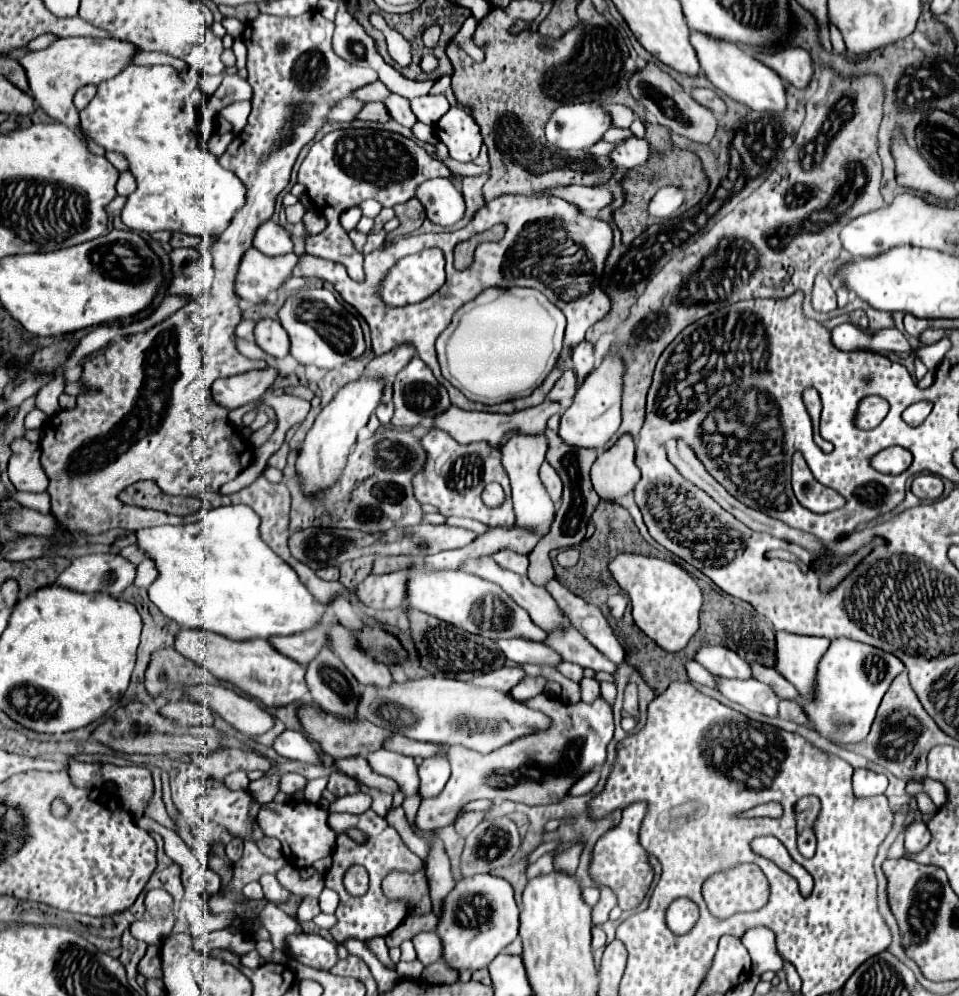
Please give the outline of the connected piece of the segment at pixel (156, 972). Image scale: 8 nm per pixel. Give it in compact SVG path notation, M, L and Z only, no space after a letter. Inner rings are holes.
M149 945L145 957L141 959L141 963L139 963L139 967L137 967L137 971L139 971L143 977L147 977L147 979L151 979L151 977L161 979L161 977L163 977L163 973L161 973L161 971L163 971L163 969L161 969L161 955L159 955L159 947L157 947L157 945Z

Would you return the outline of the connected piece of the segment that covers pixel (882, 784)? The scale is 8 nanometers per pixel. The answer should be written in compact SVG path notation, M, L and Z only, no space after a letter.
M855 769L853 773L853 793L855 797L875 797L885 793L887 787L887 777L873 773L873 771L865 771L865 769Z

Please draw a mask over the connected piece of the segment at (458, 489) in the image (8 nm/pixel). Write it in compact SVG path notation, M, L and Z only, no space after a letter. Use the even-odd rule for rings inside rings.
M431 429L429 435L423 437L421 445L425 447L429 459L425 465L425 473L415 475L415 497L419 503L431 503L443 513L445 517L469 517L477 519L491 527L511 525L515 521L513 507L511 507L511 489L509 489L509 477L501 465L501 451L493 449L489 443L469 443L461 445L455 439L451 439L441 429ZM497 481L505 489L505 501L501 507L487 507L481 501L481 491L485 483Z

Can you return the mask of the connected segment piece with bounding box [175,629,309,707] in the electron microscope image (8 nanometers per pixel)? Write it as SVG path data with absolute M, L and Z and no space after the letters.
M181 629L175 637L175 649L183 657L205 667L217 679L225 679L243 689L249 697L259 699L265 707L287 707L295 701L301 701L309 691L303 679L305 667L281 655L279 651L275 651L275 647L271 647L269 641L263 639L233 641L229 637L203 629Z

